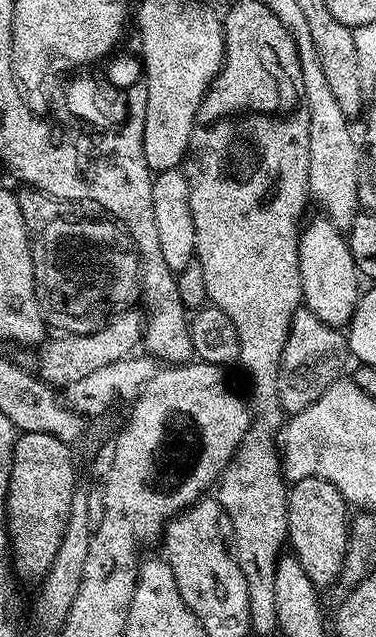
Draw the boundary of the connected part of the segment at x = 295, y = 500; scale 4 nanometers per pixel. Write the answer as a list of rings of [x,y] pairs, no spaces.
[[[311,477],[301,481],[291,482],[288,491],[288,540],[291,552],[302,563],[302,571],[310,575],[310,583],[324,591],[327,585],[341,580],[340,572],[348,550],[348,530],[350,528],[350,506],[344,496],[334,487],[334,483],[326,483],[326,479]]]

